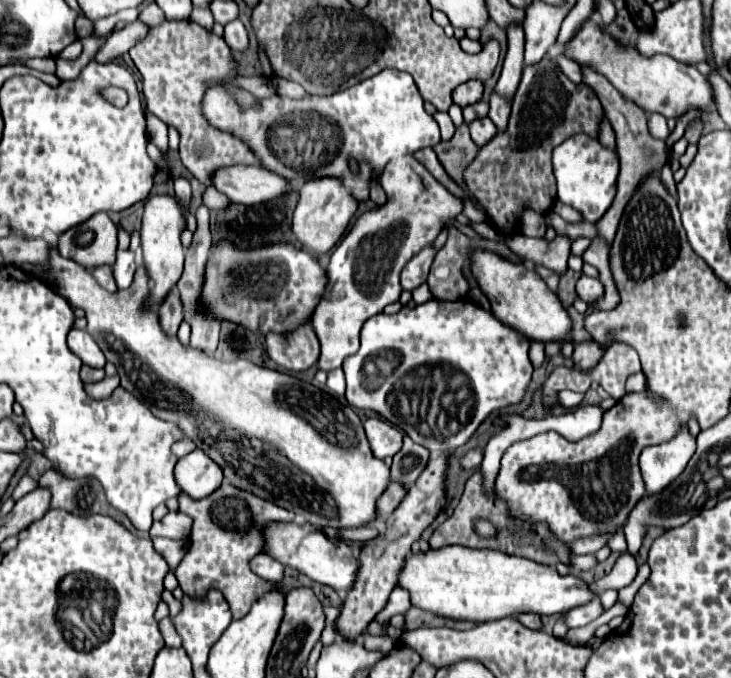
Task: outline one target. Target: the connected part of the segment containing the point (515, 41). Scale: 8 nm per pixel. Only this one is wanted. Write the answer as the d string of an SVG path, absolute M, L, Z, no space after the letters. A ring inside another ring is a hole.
M512 23L506 27L506 33L508 33L508 53L502 65L496 93L512 101L524 69L524 27L522 23Z

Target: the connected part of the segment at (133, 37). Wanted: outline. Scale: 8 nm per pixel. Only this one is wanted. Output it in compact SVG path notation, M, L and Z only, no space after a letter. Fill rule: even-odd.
M134 21L132 25L126 25L124 29L120 31L112 31L112 35L108 37L106 45L102 47L102 51L96 55L96 61L100 63L106 63L118 55L124 55L128 53L138 41L142 41L148 33L148 25L142 23L142 21Z

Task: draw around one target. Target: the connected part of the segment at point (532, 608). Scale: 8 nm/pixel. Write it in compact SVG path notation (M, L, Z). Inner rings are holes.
M464 545L410 553L400 569L396 585L410 593L410 603L414 607L444 619L470 623L486 623L520 613L566 613L578 605L586 605L594 597L588 585L574 573L562 577L554 567L530 559L488 549L468 549Z

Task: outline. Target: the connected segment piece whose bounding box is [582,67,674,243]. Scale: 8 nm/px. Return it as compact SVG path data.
M582 67L582 71L584 71L584 83L590 85L596 91L596 95L598 95L602 107L604 107L604 115L610 119L610 123L616 131L616 151L618 151L618 157L620 157L618 193L616 193L616 199L610 205L610 209L598 221L598 235L602 235L608 243L612 243L616 229L618 229L618 223L620 223L620 217L624 213L624 207L632 199L632 193L636 193L636 185L640 185L640 181L644 181L644 177L648 177L648 173L660 173L660 169L668 163L668 159L674 157L674 153L668 145L664 145L662 139L654 139L648 133L644 109L636 107L634 101L628 101L620 91L616 91L614 85L604 75L592 71L590 67Z

